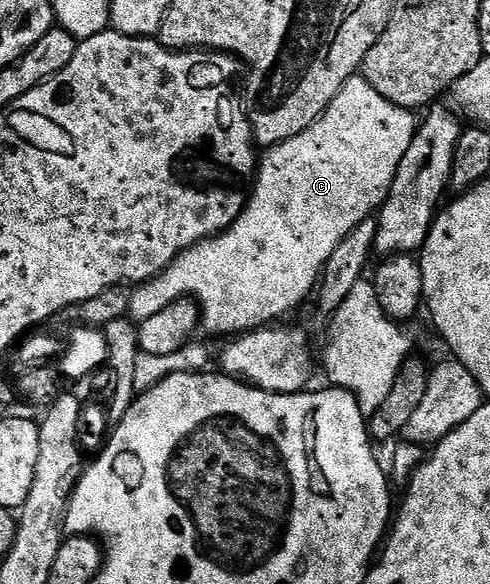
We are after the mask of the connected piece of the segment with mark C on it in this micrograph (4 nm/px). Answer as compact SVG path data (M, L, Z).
M362 75L350 76L344 82L343 89L339 91L337 98L333 98L331 105L324 110L317 122L313 122L313 126L309 126L301 134L297 134L280 144L275 144L262 153L261 159L257 164L253 187L247 198L247 207L243 209L243 213L224 232L211 237L210 240L203 240L199 244L194 244L192 248L187 248L161 275L155 277L154 280L146 281L142 285L141 291L143 293L137 296L137 300L138 303L139 300L143 303L144 313L147 316L161 314L161 310L165 310L165 306L169 306L178 300L190 298L199 305L202 331L204 333L206 331L212 332L215 336L227 336L226 338L234 337L236 334L254 332L282 321L279 319L286 312L293 311L310 292L312 295L316 291L323 275L323 269L326 263L329 262L330 255L337 249L337 246L340 246L342 240L359 223L372 219L379 209L383 207L383 203L387 201L389 190L397 178L397 166L401 166L401 158L405 158L405 150L409 150L409 146L415 137L417 127L415 116L416 113L414 111L397 106L385 99L381 94L377 94L377 90L373 90L373 86L367 80L364 80Z

